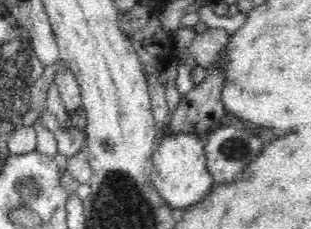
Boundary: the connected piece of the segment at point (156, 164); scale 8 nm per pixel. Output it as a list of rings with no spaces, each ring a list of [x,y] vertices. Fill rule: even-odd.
[[[176,133],[164,138],[156,145],[153,153],[152,182],[158,194],[170,208],[187,209],[202,202],[212,188],[213,176],[208,171],[206,157],[206,141],[198,135]]]

